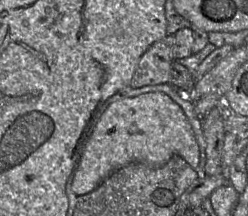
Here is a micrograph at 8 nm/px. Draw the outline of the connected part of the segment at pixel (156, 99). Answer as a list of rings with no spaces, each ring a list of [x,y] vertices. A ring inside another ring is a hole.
[[[149,92],[144,93],[135,97],[127,97],[115,101],[105,101],[94,114],[94,120],[92,120],[83,144],[81,145],[79,154],[78,154],[78,164],[76,166],[73,181],[72,181],[72,190],[77,196],[85,195],[96,189],[103,180],[105,180],[109,175],[111,175],[116,170],[119,170],[132,163],[143,163],[151,167],[161,167],[168,162],[168,160],[174,156],[178,155],[182,157],[194,170],[198,168],[199,165],[199,147],[196,141],[195,135],[191,128],[191,125],[182,110],[182,108],[173,101],[170,96],[163,92]]]

